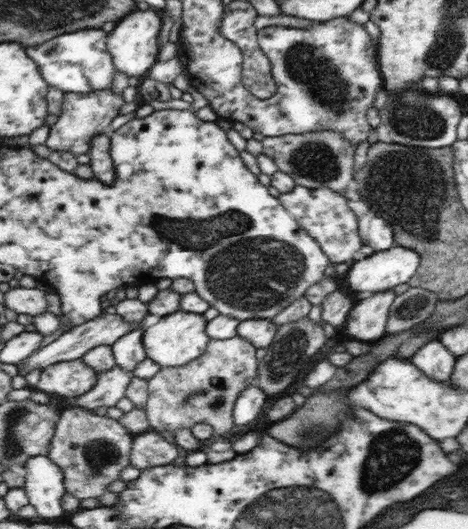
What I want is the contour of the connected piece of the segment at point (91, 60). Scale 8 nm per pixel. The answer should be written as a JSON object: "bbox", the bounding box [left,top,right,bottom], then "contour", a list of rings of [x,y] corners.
{"bbox":[26,28,116,93],"contour":[[[101,28],[66,33],[43,45],[29,46],[26,51],[37,62],[45,81],[65,93],[93,93],[113,85],[116,64],[108,49],[108,33]]]}

